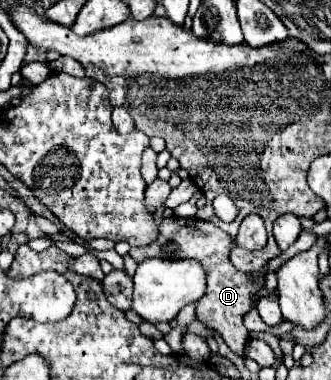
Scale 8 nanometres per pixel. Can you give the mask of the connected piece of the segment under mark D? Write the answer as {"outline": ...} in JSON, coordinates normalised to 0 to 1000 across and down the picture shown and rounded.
{"outline":[[[498,571],[486,597],[480,597],[480,624],[468,639],[438,645],[438,650],[396,650],[390,671],[426,692],[456,676],[486,676],[486,682],[595,682],[625,703],[625,771],[613,787],[595,792],[595,839],[637,871],[662,876],[674,897],[692,908],[698,924],[734,939],[740,908],[752,897],[746,866],[734,855],[734,829],[770,808],[770,787],[758,782],[764,766],[795,755],[795,739],[758,745],[746,718],[728,718],[704,703],[692,687],[692,661],[698,661],[704,629],[668,608],[656,592],[607,582],[607,576],[547,576],[547,571]]]}

